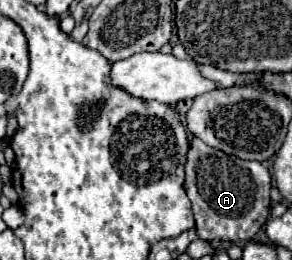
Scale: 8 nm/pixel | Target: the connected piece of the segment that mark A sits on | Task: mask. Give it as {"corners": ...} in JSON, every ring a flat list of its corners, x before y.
{"corners":[[192,137,186,171,186,195,192,201,196,233,208,243,246,243,270,217,270,173,258,161,226,155]]}

